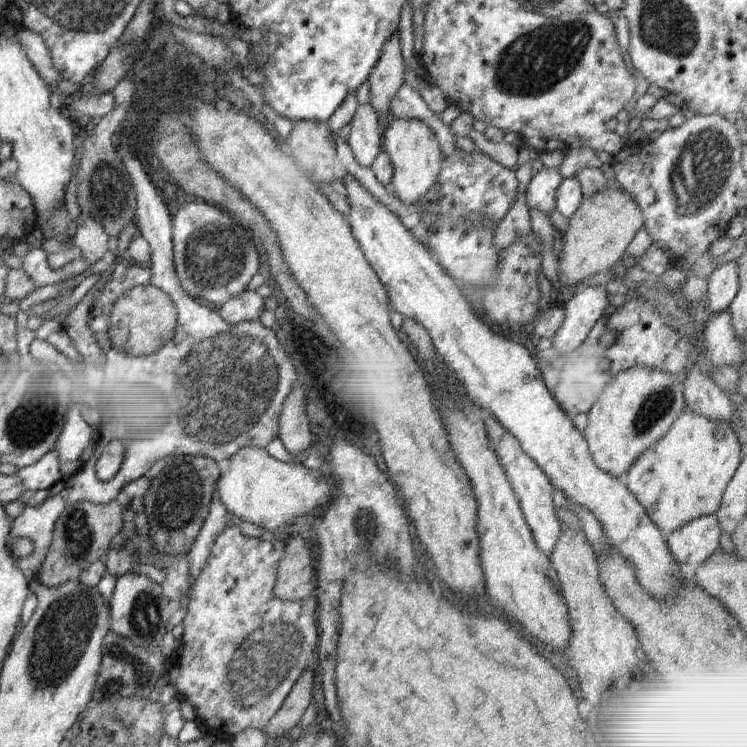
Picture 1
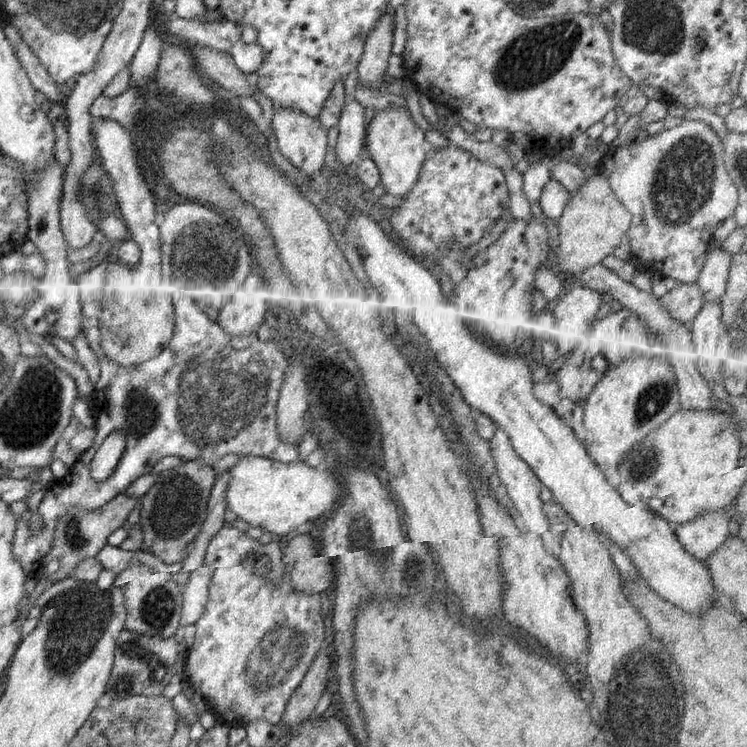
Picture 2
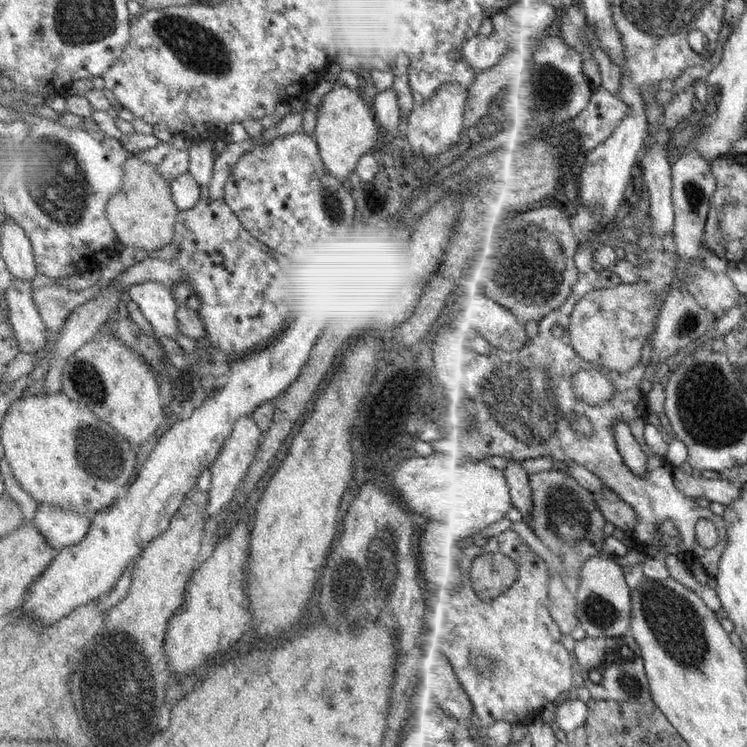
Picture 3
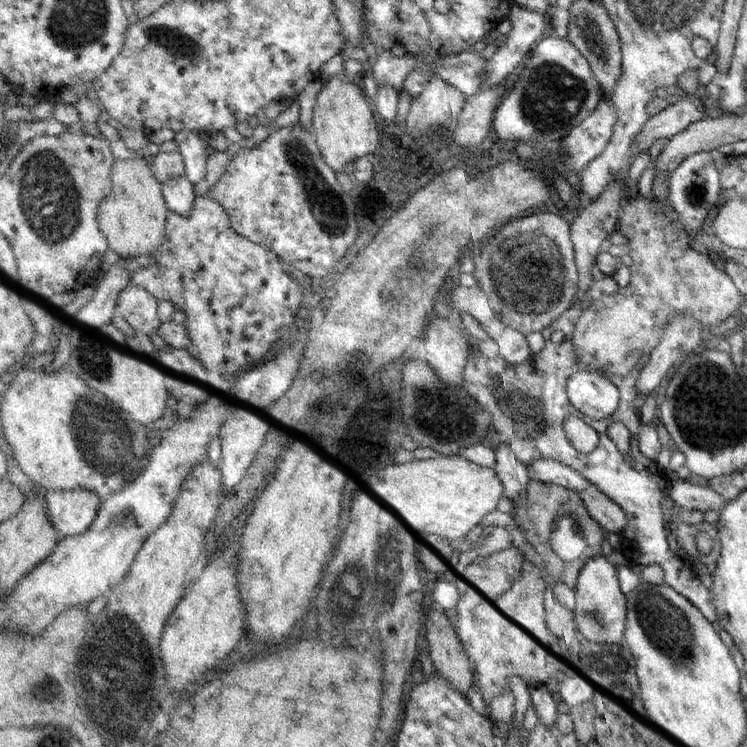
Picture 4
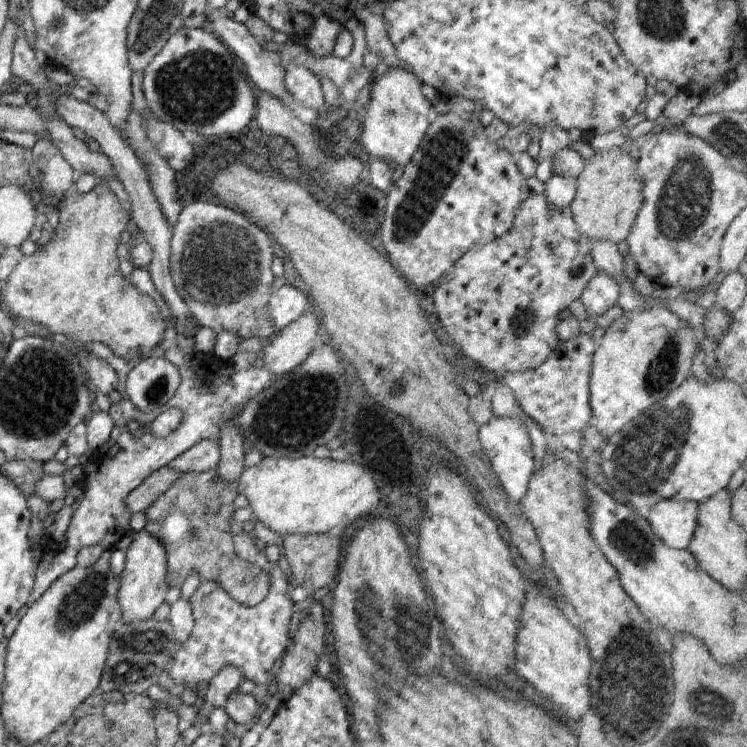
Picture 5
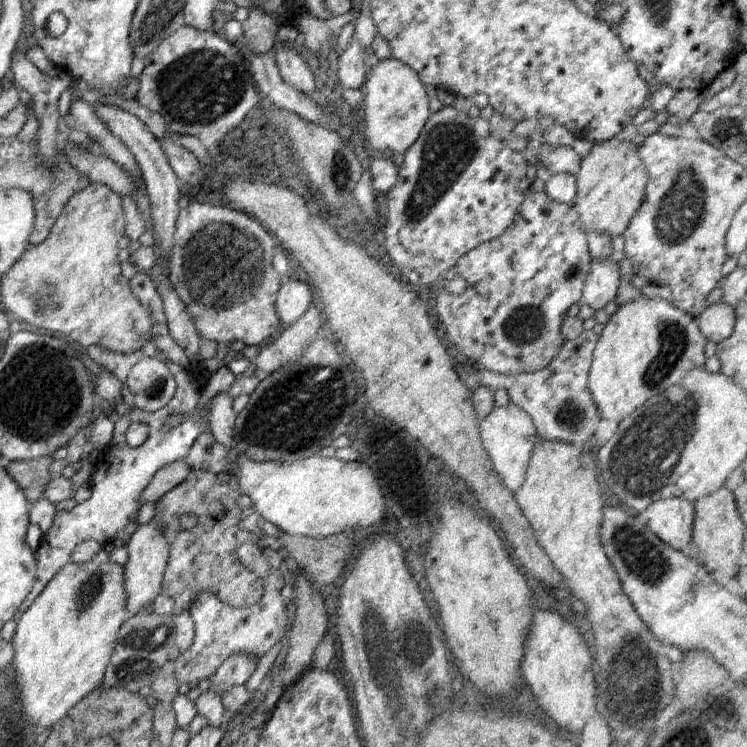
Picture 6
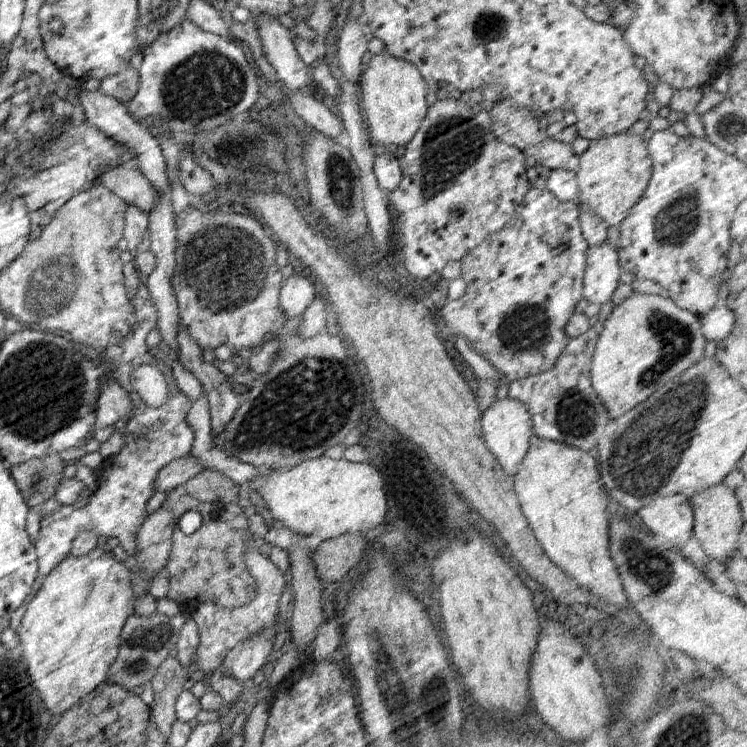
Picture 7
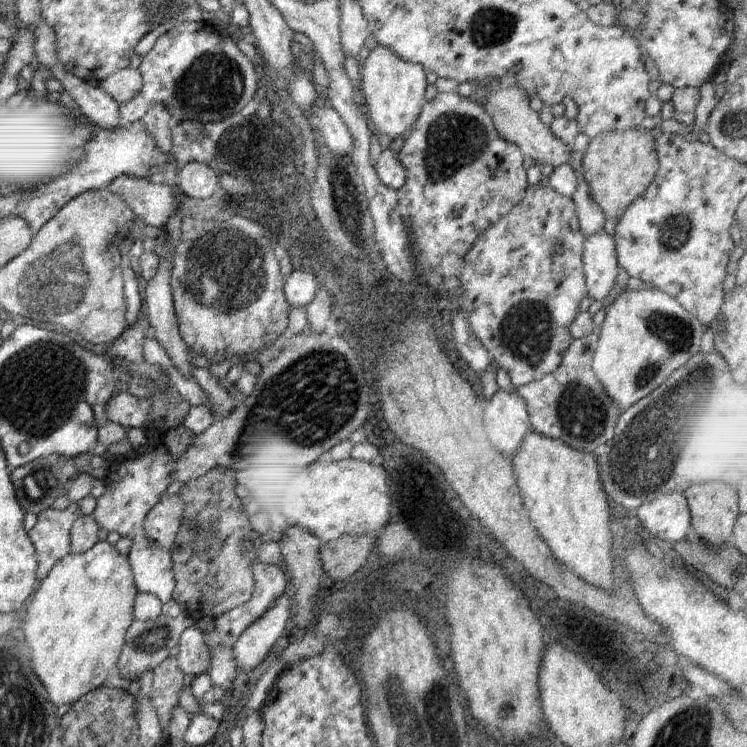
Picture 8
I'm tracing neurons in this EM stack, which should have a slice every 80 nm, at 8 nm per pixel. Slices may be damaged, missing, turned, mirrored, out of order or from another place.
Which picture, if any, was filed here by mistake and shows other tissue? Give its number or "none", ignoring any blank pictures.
none

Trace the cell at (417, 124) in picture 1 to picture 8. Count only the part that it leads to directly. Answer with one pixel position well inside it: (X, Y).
(395, 91)

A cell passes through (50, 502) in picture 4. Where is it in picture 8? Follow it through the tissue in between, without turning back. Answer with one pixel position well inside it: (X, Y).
(668, 518)

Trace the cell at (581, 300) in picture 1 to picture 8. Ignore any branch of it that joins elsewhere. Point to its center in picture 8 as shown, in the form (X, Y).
(600, 254)

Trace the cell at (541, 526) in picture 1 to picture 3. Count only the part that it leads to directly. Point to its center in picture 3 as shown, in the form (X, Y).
(238, 452)

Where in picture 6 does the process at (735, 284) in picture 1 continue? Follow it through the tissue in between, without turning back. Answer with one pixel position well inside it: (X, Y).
(743, 228)

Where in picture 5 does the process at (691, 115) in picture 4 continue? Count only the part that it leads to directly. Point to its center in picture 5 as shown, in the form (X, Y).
(147, 214)

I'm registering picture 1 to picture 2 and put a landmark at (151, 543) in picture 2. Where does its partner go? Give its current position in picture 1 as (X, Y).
(154, 541)

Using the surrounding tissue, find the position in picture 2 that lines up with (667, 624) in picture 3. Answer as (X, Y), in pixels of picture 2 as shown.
(90, 618)

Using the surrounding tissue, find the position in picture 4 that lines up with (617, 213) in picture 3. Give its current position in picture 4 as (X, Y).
(618, 218)

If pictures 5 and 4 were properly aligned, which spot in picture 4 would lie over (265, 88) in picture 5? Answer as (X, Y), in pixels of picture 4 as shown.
(480, 99)

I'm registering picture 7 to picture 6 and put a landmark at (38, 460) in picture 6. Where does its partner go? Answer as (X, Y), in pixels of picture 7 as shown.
(38, 460)

